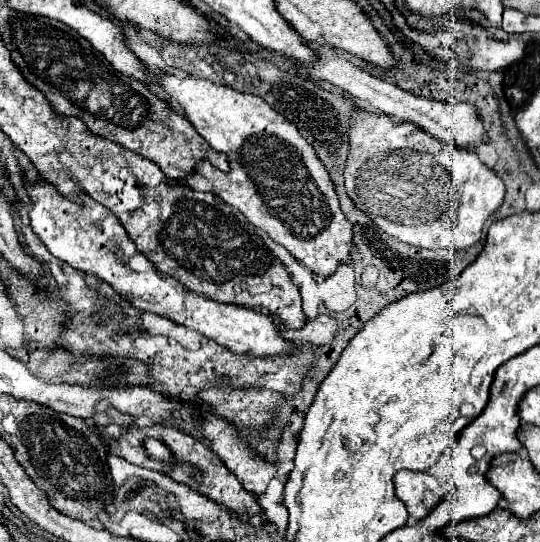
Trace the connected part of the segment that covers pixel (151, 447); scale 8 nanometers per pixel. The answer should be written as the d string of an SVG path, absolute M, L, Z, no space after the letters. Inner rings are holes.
M148 438L148 440L144 442L144 448L146 448L146 454L148 454L150 458L154 458L154 460L170 462L170 458L172 458L170 450L168 450L162 442L158 442L158 440L154 440L154 438Z

